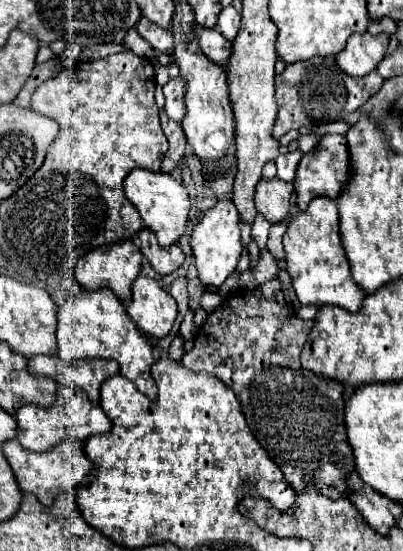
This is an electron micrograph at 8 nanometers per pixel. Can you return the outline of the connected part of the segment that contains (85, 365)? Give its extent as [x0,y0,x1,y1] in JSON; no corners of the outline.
[28,356,120,404]

